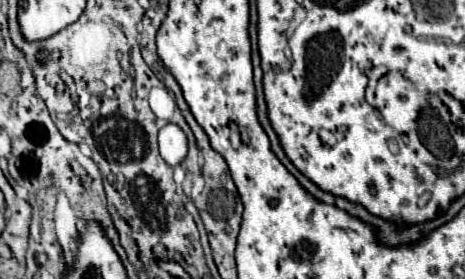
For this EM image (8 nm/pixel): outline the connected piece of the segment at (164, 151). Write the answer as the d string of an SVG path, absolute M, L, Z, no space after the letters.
M166 124L160 134L158 134L158 144L160 144L160 154L170 166L178 166L186 152L188 152L188 142L184 132L176 124Z

